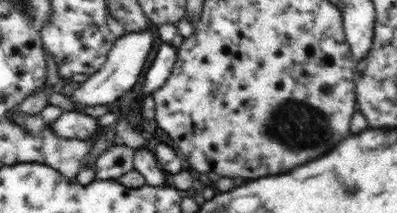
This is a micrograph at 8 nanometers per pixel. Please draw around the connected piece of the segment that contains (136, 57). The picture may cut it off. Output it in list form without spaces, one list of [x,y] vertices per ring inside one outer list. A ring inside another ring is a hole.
[[[147,28],[142,31],[125,33],[123,36],[115,40],[115,44],[109,50],[106,61],[102,64],[97,72],[88,75],[85,82],[69,96],[75,104],[81,106],[97,106],[97,104],[109,104],[119,101],[119,98],[127,94],[129,90],[133,90],[141,76],[143,76],[143,68],[147,64],[147,58],[153,50],[153,40],[156,36],[153,30]]]

